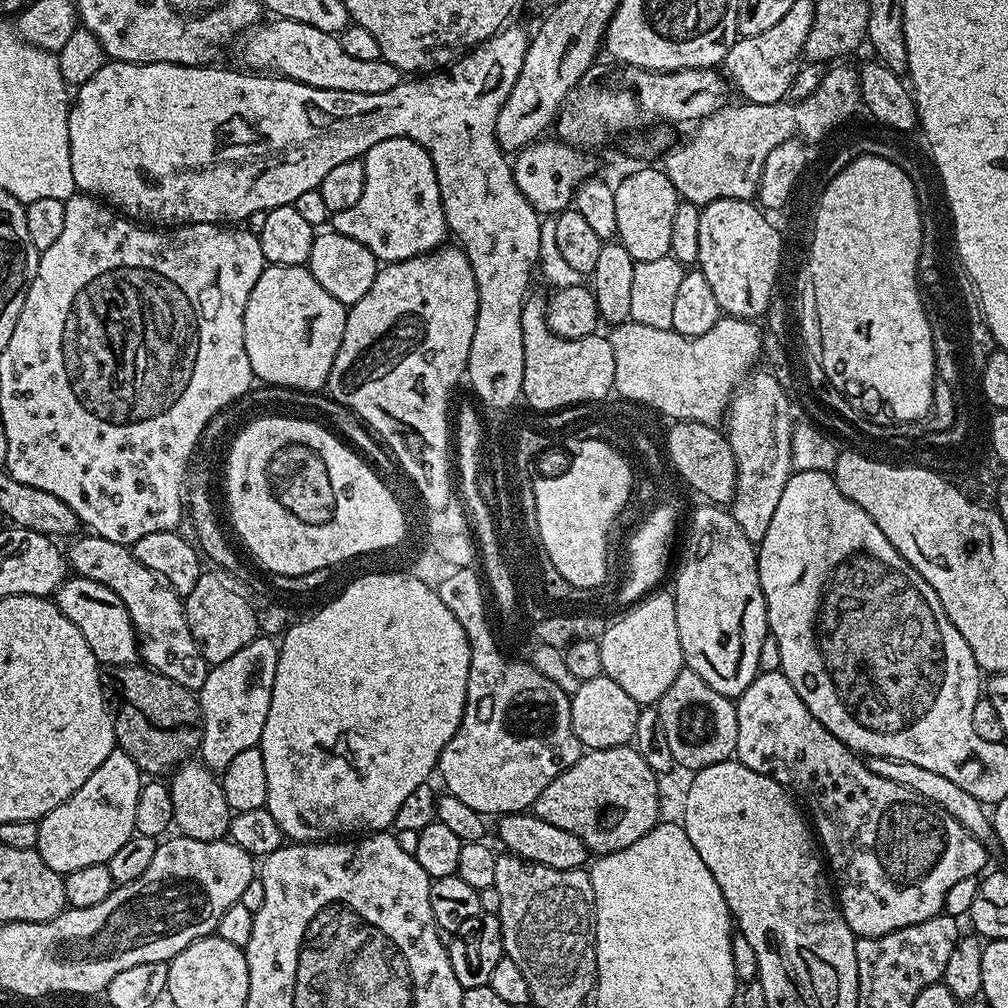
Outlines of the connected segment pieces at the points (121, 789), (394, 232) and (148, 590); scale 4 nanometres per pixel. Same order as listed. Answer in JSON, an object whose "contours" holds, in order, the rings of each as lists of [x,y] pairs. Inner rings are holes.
{"contours":[[[[114,750],[106,762],[82,782],[78,791],[39,820],[35,849],[42,862],[61,874],[82,870],[82,866],[107,864],[122,847],[122,842],[136,832],[134,806],[138,806],[141,783],[140,767],[124,752]]],[[[386,138],[371,148],[362,159],[366,170],[366,186],[362,189],[362,198],[358,198],[350,210],[331,213],[331,231],[346,234],[346,238],[354,238],[354,242],[362,242],[362,246],[366,246],[366,250],[370,250],[377,261],[390,264],[415,256],[425,256],[441,247],[445,243],[444,236],[447,237],[449,231],[430,154],[426,154],[426,150],[410,138]]],[[[95,534],[77,535],[72,542],[66,548],[71,571],[90,582],[102,582],[102,586],[114,590],[114,594],[122,598],[136,627],[139,659],[158,674],[170,678],[170,682],[178,682],[178,686],[186,686],[186,690],[199,693],[210,665],[194,634],[190,634],[184,602],[179,594],[161,576],[154,574],[154,570],[142,566],[127,544],[110,542],[110,538]]]]}

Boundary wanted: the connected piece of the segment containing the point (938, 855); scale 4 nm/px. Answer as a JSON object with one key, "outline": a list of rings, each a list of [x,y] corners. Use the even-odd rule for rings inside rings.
{"outline":[[[760,672],[757,674],[754,682],[750,682],[747,690],[735,701],[735,706],[738,714],[738,746],[735,759],[739,760],[741,764],[750,766],[750,770],[754,770],[758,774],[774,778],[802,801],[803,807],[810,813],[810,820],[814,825],[819,847],[826,857],[827,867],[835,879],[836,876],[840,879],[840,888],[838,884],[840,912],[846,918],[850,930],[855,932],[857,937],[885,936],[899,928],[914,926],[918,922],[926,922],[926,918],[941,915],[944,912],[946,890],[950,890],[950,886],[954,886],[954,882],[958,882],[958,878],[972,876],[972,856],[990,856],[989,849],[982,841],[979,840],[977,844],[972,844],[971,834],[950,814],[941,811],[935,804],[924,800],[918,794],[914,794],[906,786],[898,786],[898,782],[890,782],[890,778],[878,778],[878,774],[870,771],[867,763],[857,753],[844,745],[838,738],[834,738],[834,734],[830,734],[830,730],[826,730],[826,726],[822,726],[822,722],[818,722],[818,718],[814,718],[814,714],[810,714],[810,710],[802,702],[802,698],[798,698],[794,686],[790,686],[790,682],[783,672]]]}

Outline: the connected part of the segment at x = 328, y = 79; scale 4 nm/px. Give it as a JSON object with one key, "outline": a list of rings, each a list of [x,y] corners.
{"outline":[[[269,19],[248,29],[239,37],[240,60],[245,69],[275,74],[322,90],[350,90],[350,94],[383,94],[402,82],[402,74],[383,58],[365,62],[342,50],[339,35],[318,30],[306,22]]]}

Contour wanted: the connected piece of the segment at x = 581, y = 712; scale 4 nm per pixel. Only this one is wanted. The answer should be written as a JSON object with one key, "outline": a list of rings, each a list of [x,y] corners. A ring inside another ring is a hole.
{"outline":[[[603,674],[598,678],[582,680],[579,681],[576,692],[571,693],[571,697],[570,718],[574,722],[574,734],[578,734],[585,749],[606,750],[633,743],[641,705],[634,698],[630,698],[630,694],[626,694],[626,690],[618,686],[618,682]]]}

